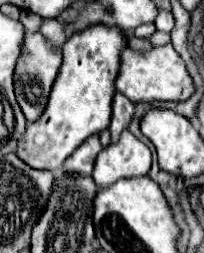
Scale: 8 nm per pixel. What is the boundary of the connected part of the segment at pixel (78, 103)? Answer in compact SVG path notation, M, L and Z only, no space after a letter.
M94 25L74 33L62 47L64 61L52 85L48 105L38 121L28 123L16 155L26 165L44 171L56 171L62 163L92 135L98 135L110 125L114 79L120 67L120 49L126 47L126 37L120 29Z

